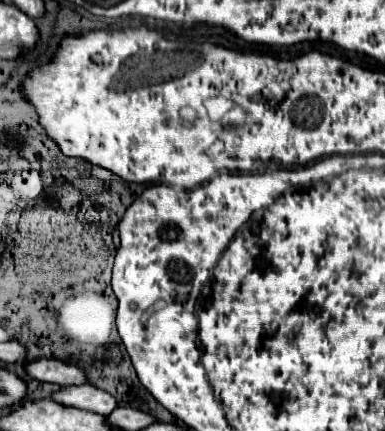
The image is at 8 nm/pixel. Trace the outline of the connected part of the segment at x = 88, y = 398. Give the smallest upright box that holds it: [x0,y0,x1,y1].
[51,385,117,415]

